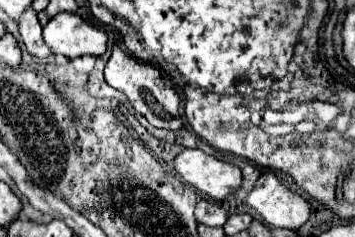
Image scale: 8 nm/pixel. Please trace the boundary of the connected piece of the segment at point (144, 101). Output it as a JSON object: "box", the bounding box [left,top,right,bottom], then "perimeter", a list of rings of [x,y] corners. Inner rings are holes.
{"box":[104,46,182,130],"perimeter":[[[114,46],[104,74],[106,74],[106,82],[112,88],[124,92],[128,96],[132,108],[136,112],[140,112],[152,126],[166,128],[166,130],[180,130],[182,128],[182,120],[180,120],[180,112],[178,112],[180,98],[178,98],[176,90],[162,80],[158,68],[154,68],[154,66],[138,60],[136,56],[128,54],[120,46]]]}

